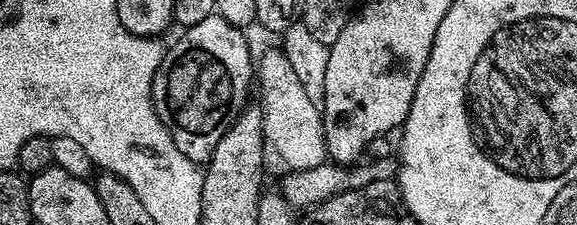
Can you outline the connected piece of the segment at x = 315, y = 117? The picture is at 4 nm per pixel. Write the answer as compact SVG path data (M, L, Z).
M280 48L269 49L259 57L255 65L255 81L258 86L261 84L259 104L268 148L277 152L278 159L286 165L285 169L296 171L325 163L327 154L320 108L307 99L307 91Z

